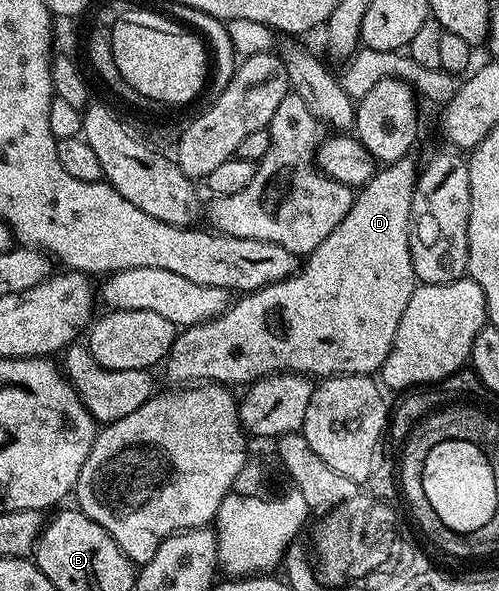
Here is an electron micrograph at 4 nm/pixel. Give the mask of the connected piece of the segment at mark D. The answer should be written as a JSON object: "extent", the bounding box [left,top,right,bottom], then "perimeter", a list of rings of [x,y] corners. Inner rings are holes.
{"extent":[166,155,418,387],"perimeter":[[[412,155],[404,156],[392,164],[385,164],[368,180],[368,184],[353,196],[350,211],[346,211],[346,219],[326,235],[318,247],[303,258],[302,264],[292,276],[282,279],[278,283],[270,283],[261,289],[254,289],[250,293],[237,296],[229,304],[224,313],[208,322],[200,325],[192,325],[188,328],[181,328],[176,334],[176,342],[167,355],[166,366],[168,365],[168,377],[177,386],[184,387],[189,383],[215,383],[229,387],[247,386],[253,381],[259,381],[261,377],[268,377],[271,373],[302,373],[312,379],[327,379],[330,377],[355,377],[357,375],[375,374],[386,363],[386,355],[390,355],[390,347],[394,343],[394,335],[398,335],[398,323],[406,312],[406,303],[410,303],[410,295],[414,295],[417,287],[416,276],[414,275],[414,263],[410,255],[410,214],[412,211],[412,192],[416,186],[418,176],[418,161]]]}

